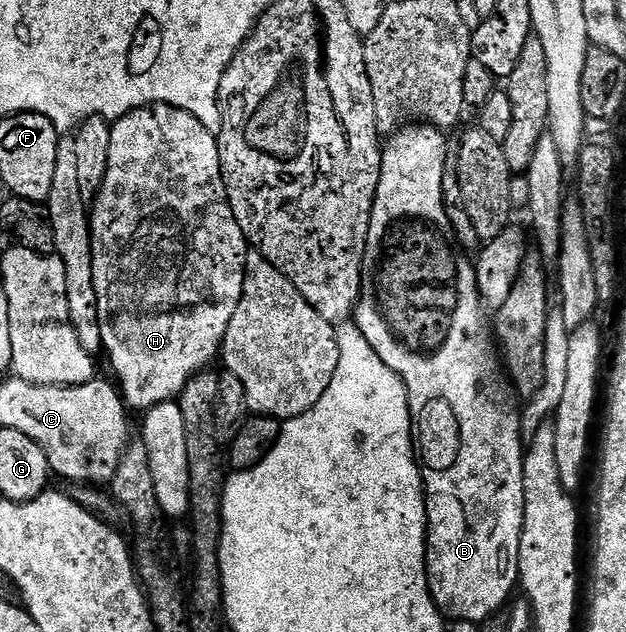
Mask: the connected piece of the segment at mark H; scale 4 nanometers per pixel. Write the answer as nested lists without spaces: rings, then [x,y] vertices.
[[[160,102],[129,112],[124,118],[114,119],[109,144],[109,172],[105,172],[105,180],[90,207],[89,217],[91,219],[93,288],[97,288],[101,340],[105,355],[107,354],[112,368],[115,369],[114,377],[117,379],[123,401],[132,411],[139,410],[138,412],[152,410],[157,404],[174,402],[185,388],[185,384],[189,384],[192,376],[204,373],[210,367],[207,365],[214,358],[216,361],[220,357],[225,332],[229,328],[229,320],[233,320],[233,312],[237,312],[237,304],[241,304],[241,292],[245,288],[249,243],[227,198],[216,135],[211,134],[209,128],[205,128],[205,124],[201,124],[201,120],[197,120],[189,112]]]

